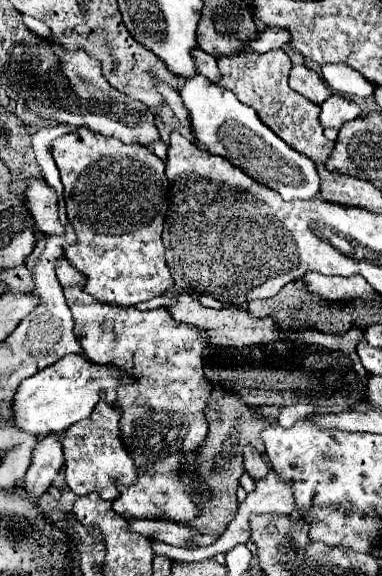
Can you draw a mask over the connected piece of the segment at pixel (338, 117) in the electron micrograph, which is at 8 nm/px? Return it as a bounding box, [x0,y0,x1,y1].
[320,93,360,129]

